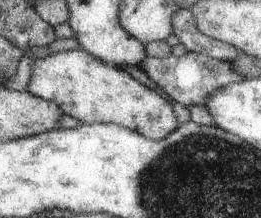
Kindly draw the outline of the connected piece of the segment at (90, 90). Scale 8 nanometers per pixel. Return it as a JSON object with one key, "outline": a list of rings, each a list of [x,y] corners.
{"outline":[[[58,51],[44,59],[32,61],[32,68],[29,93],[58,103],[64,114],[87,125],[115,123],[139,131],[154,141],[165,138],[179,126],[170,101],[141,84],[122,68],[106,63],[87,51]]]}

